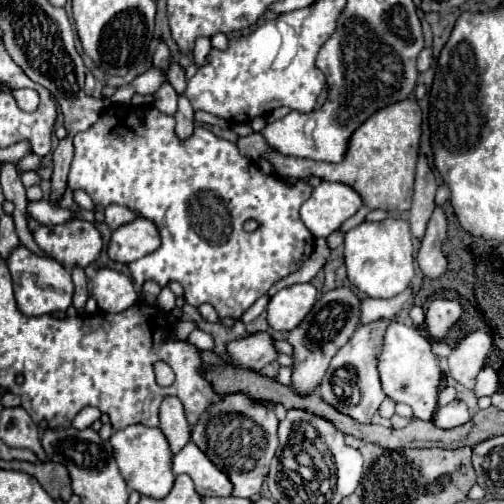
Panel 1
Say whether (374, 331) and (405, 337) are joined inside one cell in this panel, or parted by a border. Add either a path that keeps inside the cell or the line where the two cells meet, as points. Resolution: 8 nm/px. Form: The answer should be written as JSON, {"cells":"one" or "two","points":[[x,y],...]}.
{"cells":"two","points":[[386,397],[386,394],[383,392],[383,387],[381,384],[378,363],[383,349],[385,332],[387,331],[387,328],[391,325],[392,319]]}

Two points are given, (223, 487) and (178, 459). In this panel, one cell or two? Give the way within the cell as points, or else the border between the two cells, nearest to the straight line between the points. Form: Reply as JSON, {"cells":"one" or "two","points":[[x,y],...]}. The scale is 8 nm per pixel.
{"cells":"one","points":[[212,475]]}

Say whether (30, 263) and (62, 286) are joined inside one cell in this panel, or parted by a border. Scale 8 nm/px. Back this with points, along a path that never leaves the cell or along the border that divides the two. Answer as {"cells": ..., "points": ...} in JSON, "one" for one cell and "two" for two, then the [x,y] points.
{"cells":"one","points":[[47,273]]}

